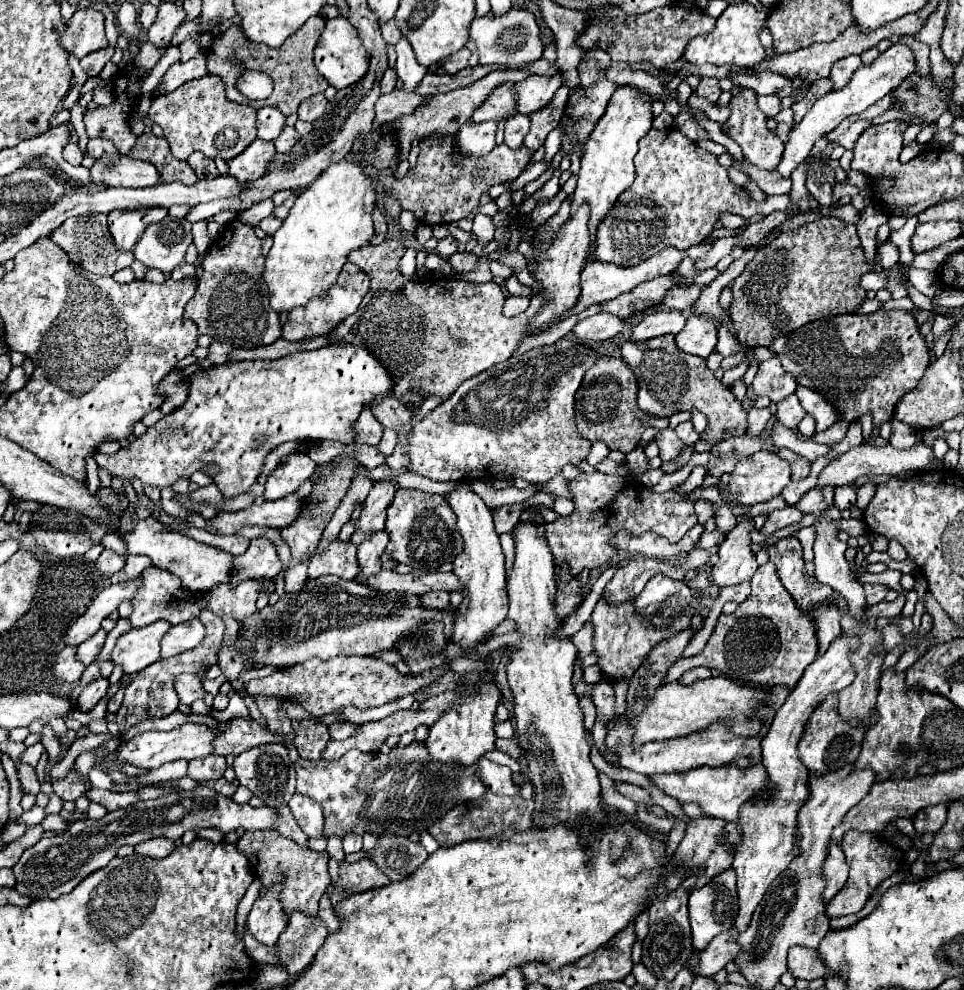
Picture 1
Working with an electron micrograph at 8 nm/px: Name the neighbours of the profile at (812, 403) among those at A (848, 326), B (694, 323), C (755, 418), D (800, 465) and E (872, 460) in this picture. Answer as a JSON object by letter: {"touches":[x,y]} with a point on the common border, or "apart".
{"A":{"touches":[824,397]},"B":"apart","C":"apart","D":"apart","E":"apart"}

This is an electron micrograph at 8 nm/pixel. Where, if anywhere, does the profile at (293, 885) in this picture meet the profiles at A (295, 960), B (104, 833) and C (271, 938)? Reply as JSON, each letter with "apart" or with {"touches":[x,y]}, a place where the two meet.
{"A":{"touches":[303,912]},"B":{"touches":[261,829]},"C":{"touches":[279,896]}}

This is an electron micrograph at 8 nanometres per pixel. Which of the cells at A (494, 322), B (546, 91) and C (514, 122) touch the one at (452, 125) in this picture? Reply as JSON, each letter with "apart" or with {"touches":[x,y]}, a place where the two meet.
{"A":"apart","B":{"touches":[535,74]},"C":"apart"}

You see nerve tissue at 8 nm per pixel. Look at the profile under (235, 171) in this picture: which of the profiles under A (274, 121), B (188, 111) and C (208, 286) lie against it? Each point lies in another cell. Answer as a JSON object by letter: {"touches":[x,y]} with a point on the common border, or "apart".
{"A":{"touches":[264,139]},"B":{"touches":[242,151]},"C":"apart"}

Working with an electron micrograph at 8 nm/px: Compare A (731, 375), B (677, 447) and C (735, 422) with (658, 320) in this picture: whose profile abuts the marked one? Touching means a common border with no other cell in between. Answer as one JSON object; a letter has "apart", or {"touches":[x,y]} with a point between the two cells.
{"A":"apart","B":"apart","C":{"touches":[651,338]}}

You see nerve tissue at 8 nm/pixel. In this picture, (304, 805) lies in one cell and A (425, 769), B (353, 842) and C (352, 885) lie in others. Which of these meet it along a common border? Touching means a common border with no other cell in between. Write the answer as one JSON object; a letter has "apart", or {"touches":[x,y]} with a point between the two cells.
{"A":{"touches":[319,804]},"B":"apart","C":"apart"}

